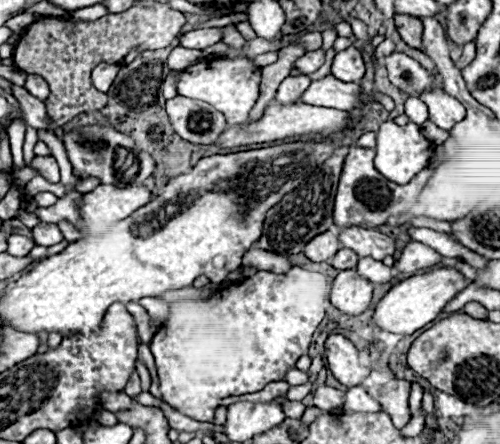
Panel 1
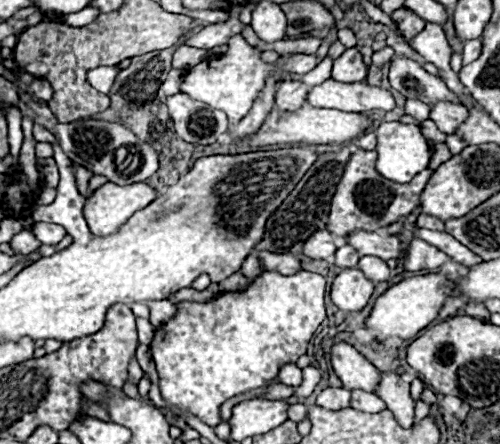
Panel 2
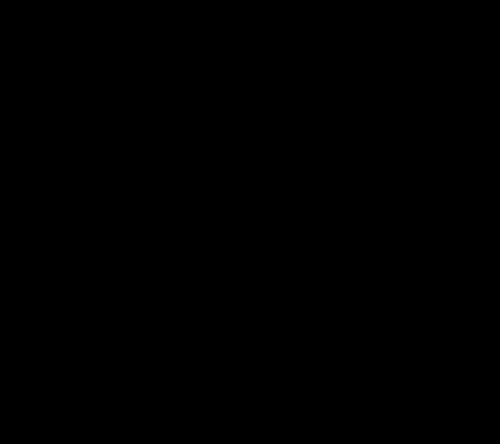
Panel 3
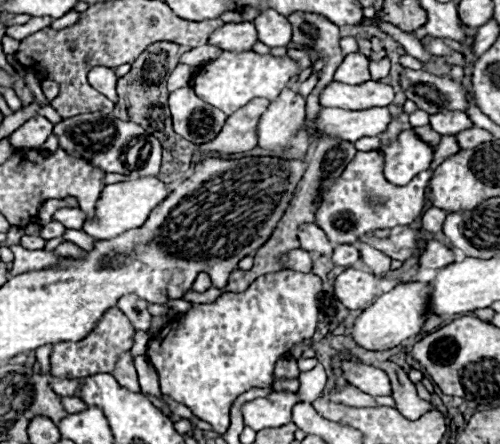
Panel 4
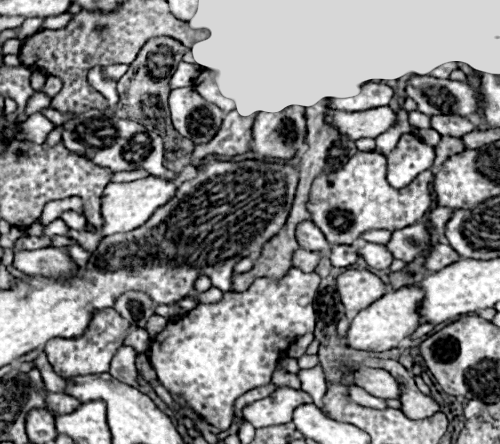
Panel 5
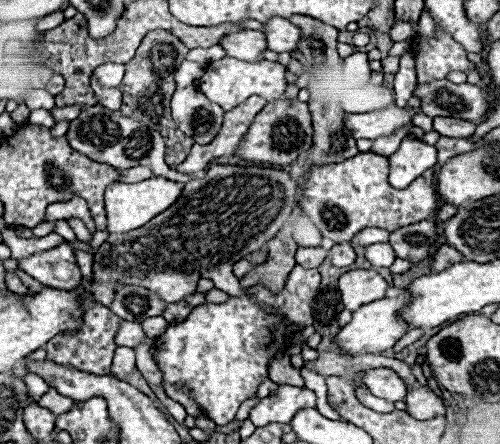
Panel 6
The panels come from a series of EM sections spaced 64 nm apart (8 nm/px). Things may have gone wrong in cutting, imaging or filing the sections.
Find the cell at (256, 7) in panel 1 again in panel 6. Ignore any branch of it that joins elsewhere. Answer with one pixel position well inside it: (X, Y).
(282, 37)

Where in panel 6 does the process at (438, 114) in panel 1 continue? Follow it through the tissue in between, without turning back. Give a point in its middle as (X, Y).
(451, 129)

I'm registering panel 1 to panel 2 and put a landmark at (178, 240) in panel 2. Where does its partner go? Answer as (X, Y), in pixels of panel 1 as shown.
(178, 240)

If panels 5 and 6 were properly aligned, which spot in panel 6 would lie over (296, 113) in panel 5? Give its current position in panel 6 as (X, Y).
(296, 113)

